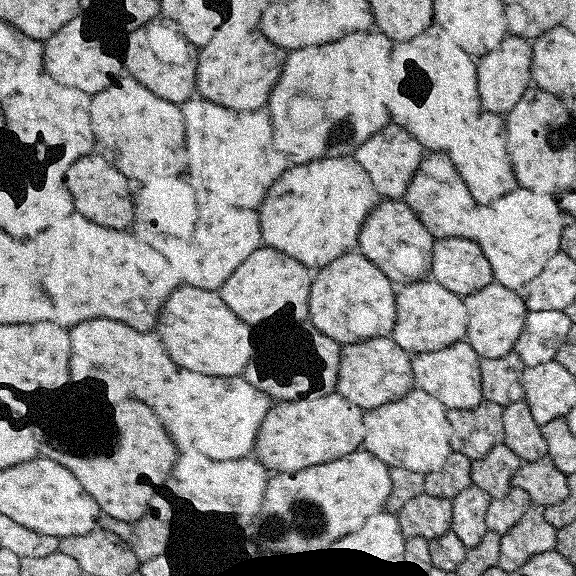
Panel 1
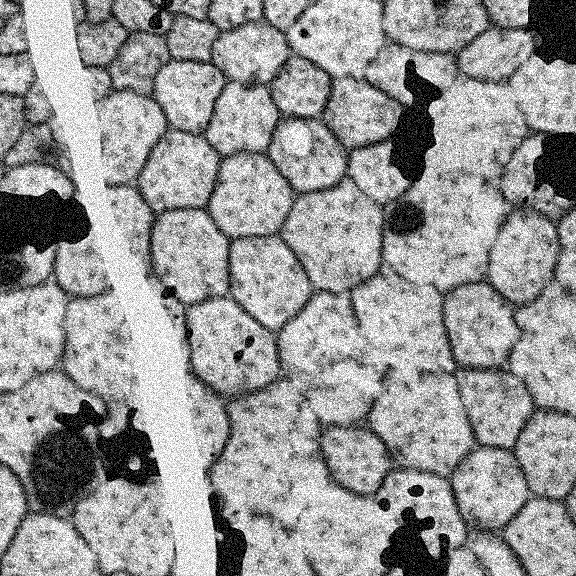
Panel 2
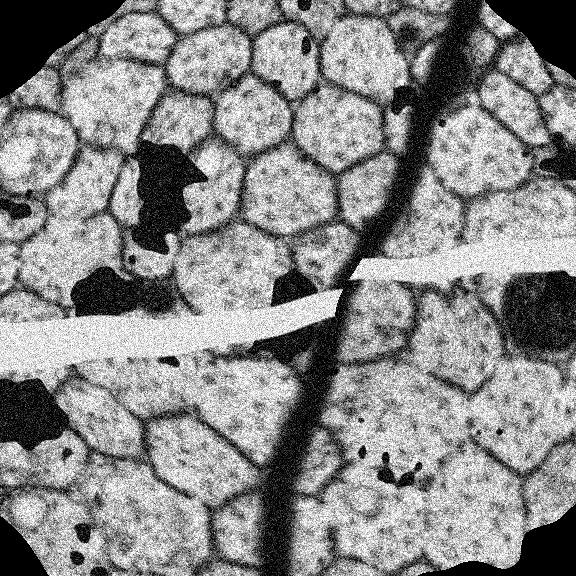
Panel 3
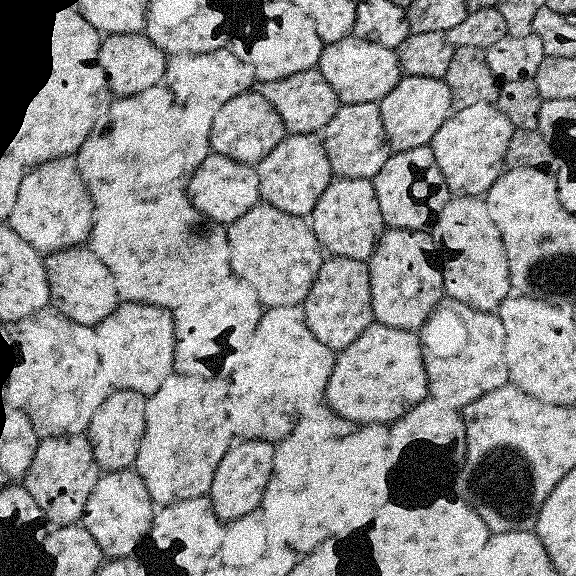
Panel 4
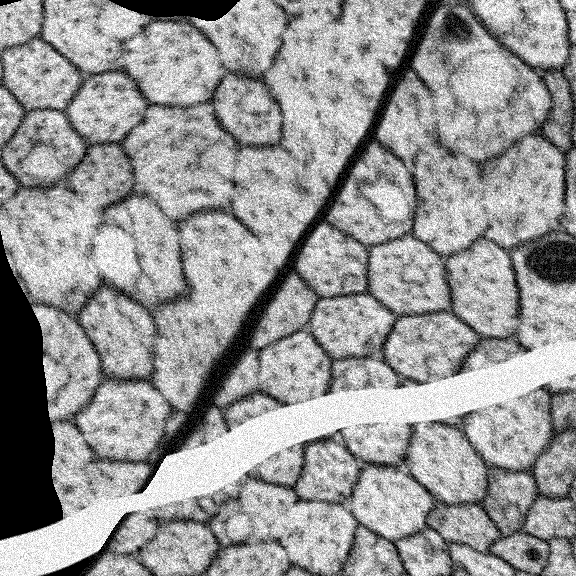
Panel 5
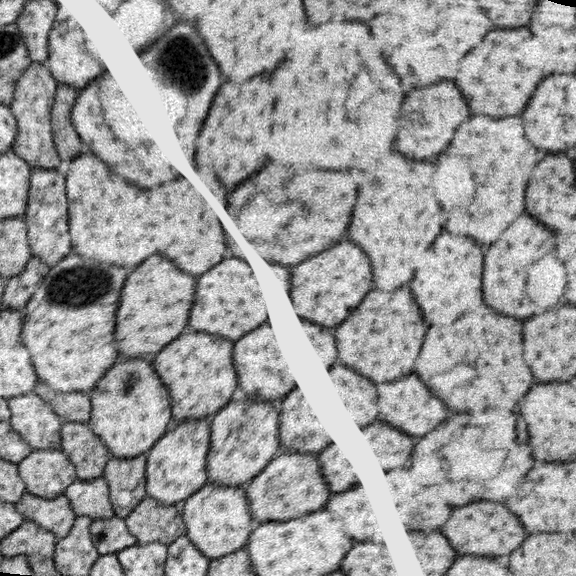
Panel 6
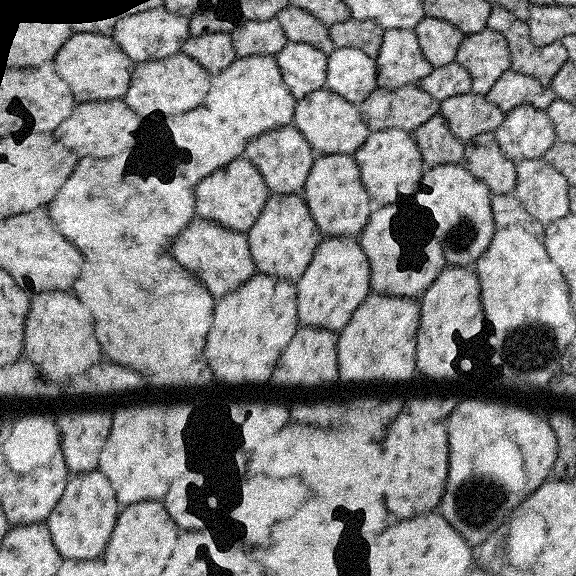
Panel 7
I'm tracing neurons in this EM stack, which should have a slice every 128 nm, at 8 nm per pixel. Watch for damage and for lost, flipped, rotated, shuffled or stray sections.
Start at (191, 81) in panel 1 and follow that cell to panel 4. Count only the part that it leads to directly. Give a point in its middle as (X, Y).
(119, 432)

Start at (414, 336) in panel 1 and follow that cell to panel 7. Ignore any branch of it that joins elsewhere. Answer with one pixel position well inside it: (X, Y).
(336, 194)

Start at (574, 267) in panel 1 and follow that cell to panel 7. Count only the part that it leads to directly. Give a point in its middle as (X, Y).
(303, 66)

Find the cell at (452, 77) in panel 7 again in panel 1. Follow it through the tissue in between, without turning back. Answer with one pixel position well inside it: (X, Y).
(520, 435)

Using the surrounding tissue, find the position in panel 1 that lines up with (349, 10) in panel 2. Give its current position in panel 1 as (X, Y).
(540, 225)

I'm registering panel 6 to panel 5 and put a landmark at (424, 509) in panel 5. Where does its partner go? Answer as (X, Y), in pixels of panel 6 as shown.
(182, 523)

